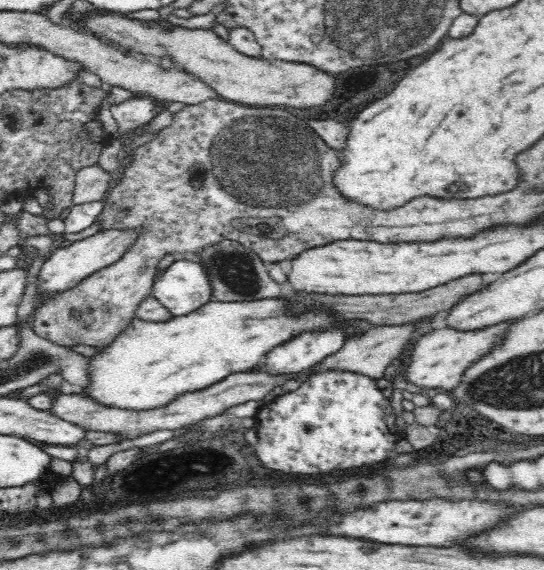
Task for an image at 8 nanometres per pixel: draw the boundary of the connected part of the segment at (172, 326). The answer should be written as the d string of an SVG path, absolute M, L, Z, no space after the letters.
M281 298L254 300L252 302L220 302L213 300L194 312L184 316L172 315L169 319L152 322L134 317L110 344L98 349L87 358L87 383L75 389L76 393L108 408L129 411L148 411L168 406L172 400L188 392L204 390L232 374L252 371L265 356L286 339L291 339L300 331L332 326L333 320L325 312L312 310L304 316L291 316L289 304Z

